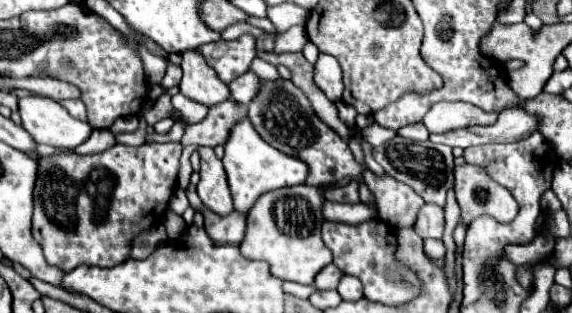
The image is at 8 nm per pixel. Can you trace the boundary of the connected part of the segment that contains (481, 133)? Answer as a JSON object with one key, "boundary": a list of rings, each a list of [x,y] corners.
{"boundary":[[[507,108],[499,114],[491,126],[469,126],[461,130],[449,130],[443,134],[431,134],[429,140],[447,146],[479,146],[479,144],[511,144],[527,138],[537,130],[537,118],[527,114],[523,108]]]}

